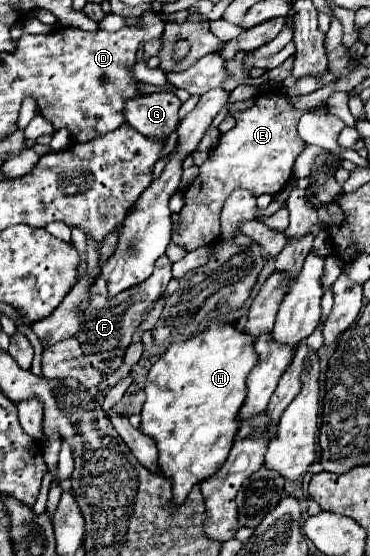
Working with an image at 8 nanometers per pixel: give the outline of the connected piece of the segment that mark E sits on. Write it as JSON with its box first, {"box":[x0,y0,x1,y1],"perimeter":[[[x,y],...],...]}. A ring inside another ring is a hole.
{"box":[171,92,303,252],"perimeter":[[[271,92],[271,94],[257,96],[255,104],[249,110],[233,114],[233,118],[237,120],[235,128],[221,134],[219,144],[211,150],[209,160],[201,166],[199,176],[193,180],[193,184],[187,188],[187,192],[183,196],[185,204],[179,212],[179,222],[173,226],[171,242],[175,242],[177,246],[183,246],[187,252],[191,252],[199,246],[207,246],[213,240],[217,240],[219,238],[219,218],[221,218],[223,202],[237,188],[251,190],[255,196],[263,196],[263,194],[275,196],[287,186],[287,182],[291,180],[291,170],[293,170],[295,156],[303,150],[303,140],[297,136],[297,120],[303,112],[295,110],[291,104],[293,104],[293,100],[289,96],[283,96],[281,92]]]}

